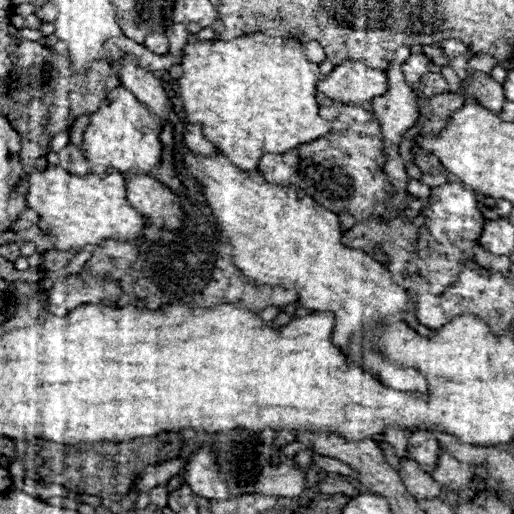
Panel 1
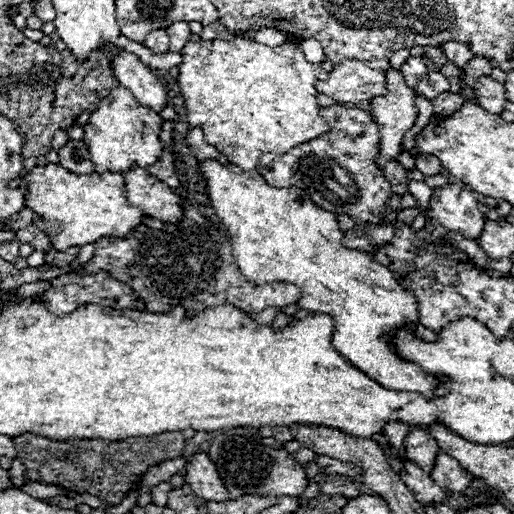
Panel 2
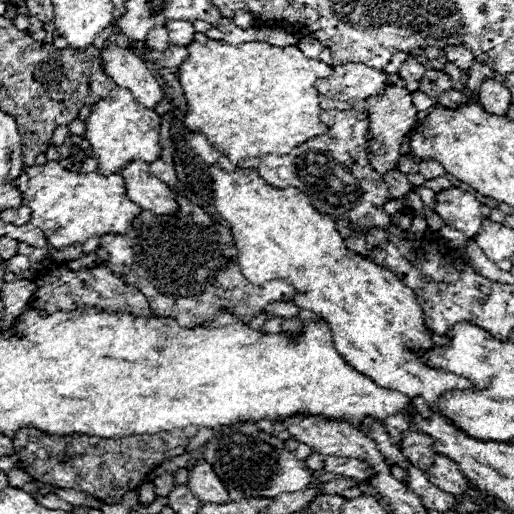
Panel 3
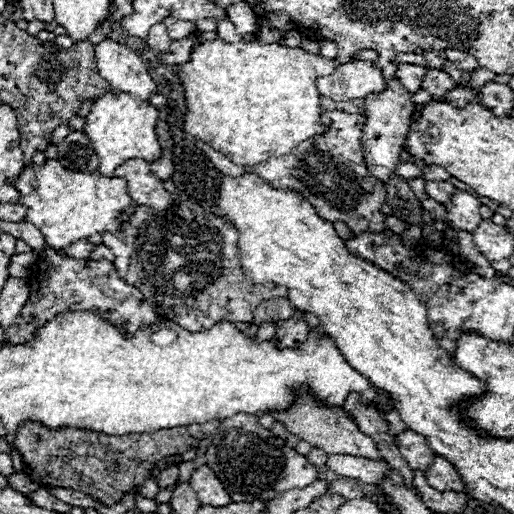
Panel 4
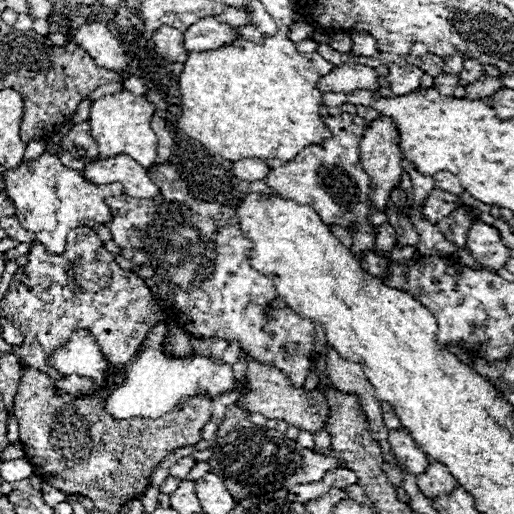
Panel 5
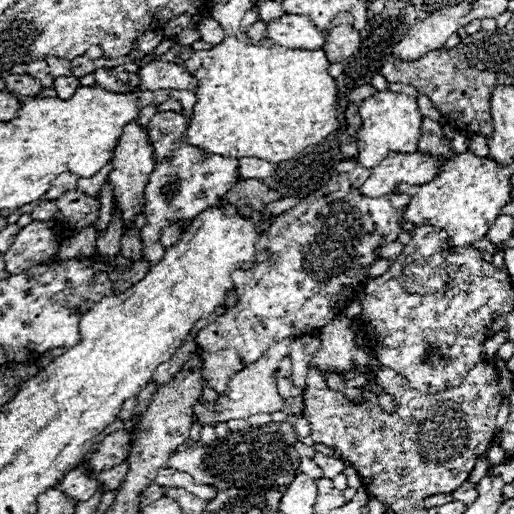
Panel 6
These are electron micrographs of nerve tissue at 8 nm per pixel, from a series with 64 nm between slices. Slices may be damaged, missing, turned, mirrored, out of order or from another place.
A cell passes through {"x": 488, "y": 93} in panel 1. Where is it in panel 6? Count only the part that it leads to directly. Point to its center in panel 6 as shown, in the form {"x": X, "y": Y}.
{"x": 4, "y": 106}

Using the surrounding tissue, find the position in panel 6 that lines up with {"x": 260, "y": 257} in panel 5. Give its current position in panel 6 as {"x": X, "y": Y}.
{"x": 253, "y": 257}

